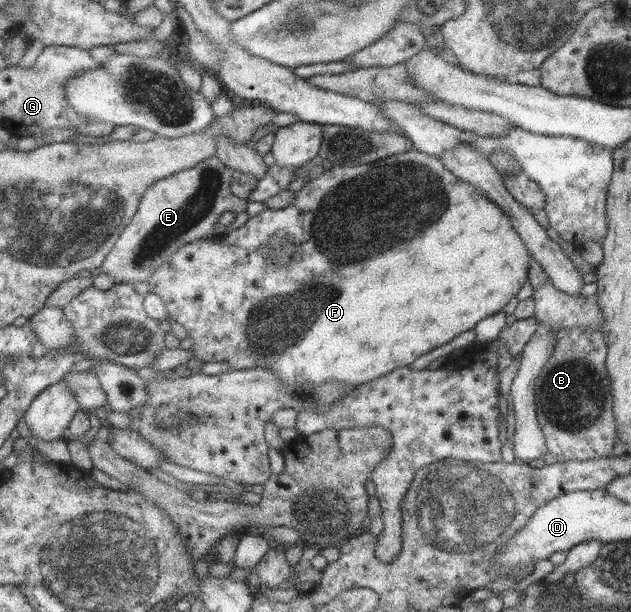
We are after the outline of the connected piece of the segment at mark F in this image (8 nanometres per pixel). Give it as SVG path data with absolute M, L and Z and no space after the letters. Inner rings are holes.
M413 148L404 153L388 156L382 161L325 169L322 176L309 181L296 192L295 200L291 205L280 210L267 208L258 216L250 217L242 227L231 229L227 235L191 242L181 247L173 257L169 257L167 262L159 266L148 284L149 293L161 297L166 304L168 314L186 328L188 336L194 342L191 352L199 361L226 362L229 368L239 370L268 368L274 370L274 373L277 373L277 376L287 384L309 381L318 385L333 379L341 381L346 390L353 390L360 384L390 373L393 369L409 366L420 356L450 343L461 332L475 328L483 318L503 311L509 300L513 300L529 280L531 259L525 242L511 226L511 218L493 200L489 199L480 188L461 180L454 172L447 170L439 157Z

